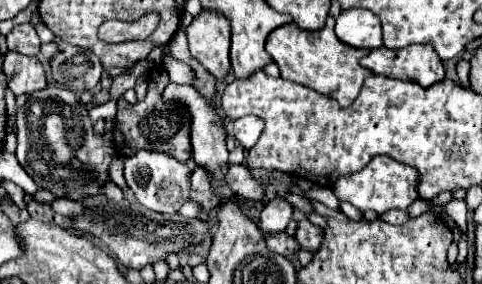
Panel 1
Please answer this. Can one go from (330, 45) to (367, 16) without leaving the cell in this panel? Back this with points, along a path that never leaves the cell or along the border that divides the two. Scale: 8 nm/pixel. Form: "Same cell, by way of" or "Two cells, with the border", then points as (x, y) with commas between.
Two cells, with the border (336, 19), (334, 30), (337, 37), (343, 43), (347, 43), (351, 47), (370, 50)

